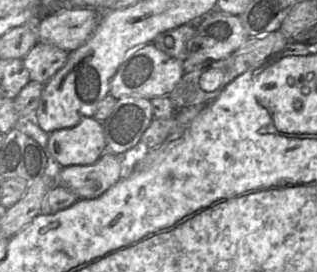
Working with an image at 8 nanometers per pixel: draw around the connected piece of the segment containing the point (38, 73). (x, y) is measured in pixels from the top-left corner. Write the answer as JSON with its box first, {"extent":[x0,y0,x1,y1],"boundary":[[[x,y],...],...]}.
{"extent":[23,43,69,84],"boundary":[[[37,43],[23,57],[23,62],[30,80],[45,84],[65,66],[68,56],[69,52],[56,46]]]}

